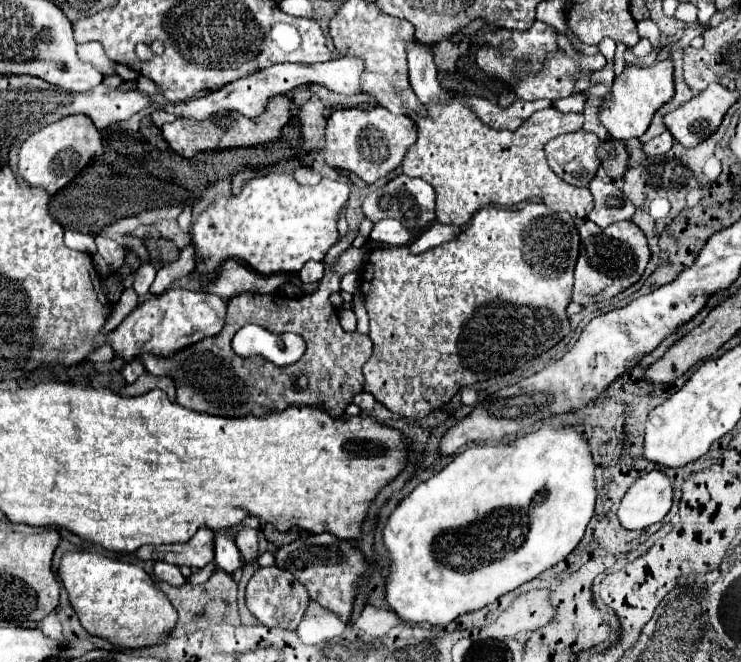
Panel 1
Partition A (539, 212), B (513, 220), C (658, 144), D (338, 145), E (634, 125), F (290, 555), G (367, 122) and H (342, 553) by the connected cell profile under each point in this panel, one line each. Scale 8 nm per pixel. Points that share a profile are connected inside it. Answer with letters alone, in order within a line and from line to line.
A B
C
D G
E
F H

